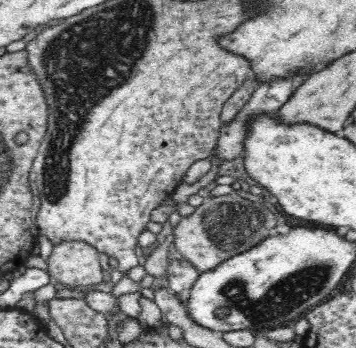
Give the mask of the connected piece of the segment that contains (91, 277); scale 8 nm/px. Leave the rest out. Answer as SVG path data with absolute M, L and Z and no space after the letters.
M82 240L56 242L47 257L50 281L60 281L72 289L84 289L86 285L100 283L104 271L98 254L92 244Z

